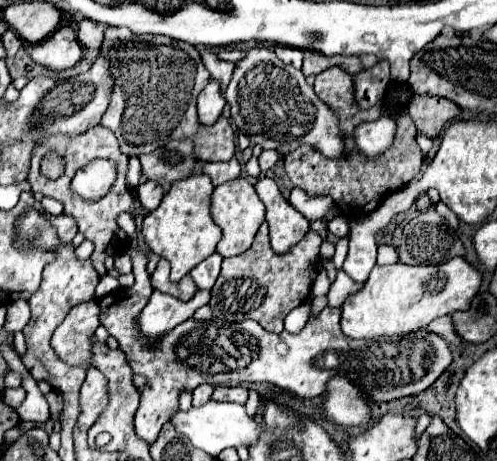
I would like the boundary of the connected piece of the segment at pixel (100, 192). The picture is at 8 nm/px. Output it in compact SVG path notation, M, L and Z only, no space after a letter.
M94 159L92 163L78 171L78 189L74 189L74 193L86 203L94 203L106 197L106 193L110 193L114 181L116 181L114 161Z

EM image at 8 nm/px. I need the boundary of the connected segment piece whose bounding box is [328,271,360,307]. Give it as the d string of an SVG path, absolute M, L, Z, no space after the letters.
M340 271L338 277L336 277L336 281L334 281L332 287L330 287L328 305L330 305L330 307L340 307L340 305L344 303L344 299L346 299L350 293L358 291L358 289L360 289L360 285L354 283L350 277L346 277L344 271Z

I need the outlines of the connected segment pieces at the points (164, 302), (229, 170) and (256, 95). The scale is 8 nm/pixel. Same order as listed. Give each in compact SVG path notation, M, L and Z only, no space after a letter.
M154 291L148 305L138 317L138 329L142 333L142 343L152 345L158 341L156 335L162 335L176 325L184 323L194 315L194 311L206 305L210 299L210 291L198 291L190 301L178 301L166 293Z
M236 159L220 161L220 163L206 163L204 165L204 174L210 175L212 183L218 187L226 181L232 181L232 179L240 177L240 163Z
M252 47L246 53L236 65L224 97L232 107L232 119L238 131L262 149L276 149L280 155L286 155L308 143L326 157L342 155L342 135L334 111L316 97L300 69L284 65L266 47Z

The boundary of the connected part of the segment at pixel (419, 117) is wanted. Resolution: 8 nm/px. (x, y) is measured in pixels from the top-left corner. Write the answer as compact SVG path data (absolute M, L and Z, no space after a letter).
M414 95L410 101L408 115L412 117L412 121L416 123L416 129L422 135L434 139L450 121L460 117L460 109L448 99Z

